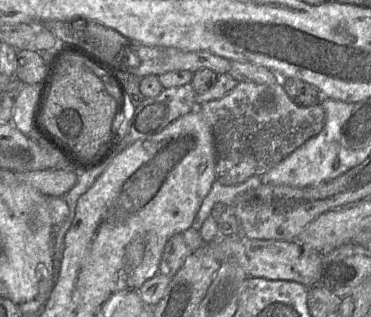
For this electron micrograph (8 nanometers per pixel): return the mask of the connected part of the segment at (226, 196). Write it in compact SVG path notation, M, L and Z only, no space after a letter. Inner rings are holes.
M252 176L245 182L232 186L225 186L215 181L204 198L191 227L199 231L204 221L211 215L212 208L216 203L220 202L232 207L238 196L249 189L258 187L260 184L260 176Z

